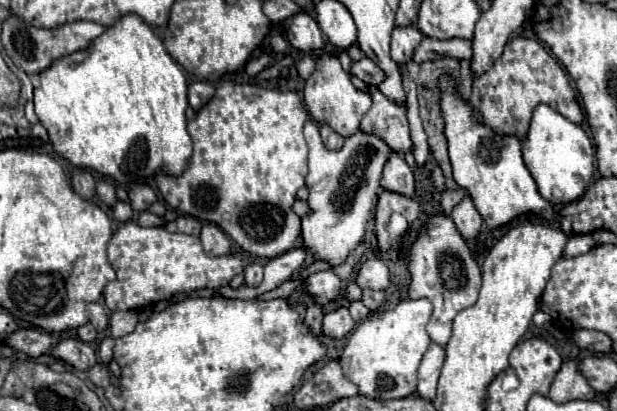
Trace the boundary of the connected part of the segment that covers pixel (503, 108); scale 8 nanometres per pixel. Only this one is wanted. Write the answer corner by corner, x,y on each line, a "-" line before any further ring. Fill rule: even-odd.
514,37
508,41
502,57
492,65
492,69
474,77
470,103
482,113
484,123
498,131
498,135
514,135
518,139
526,137
532,111
538,103
554,107
572,123
582,121
582,109
576,101
576,91
570,85
570,79
558,61
530,37

